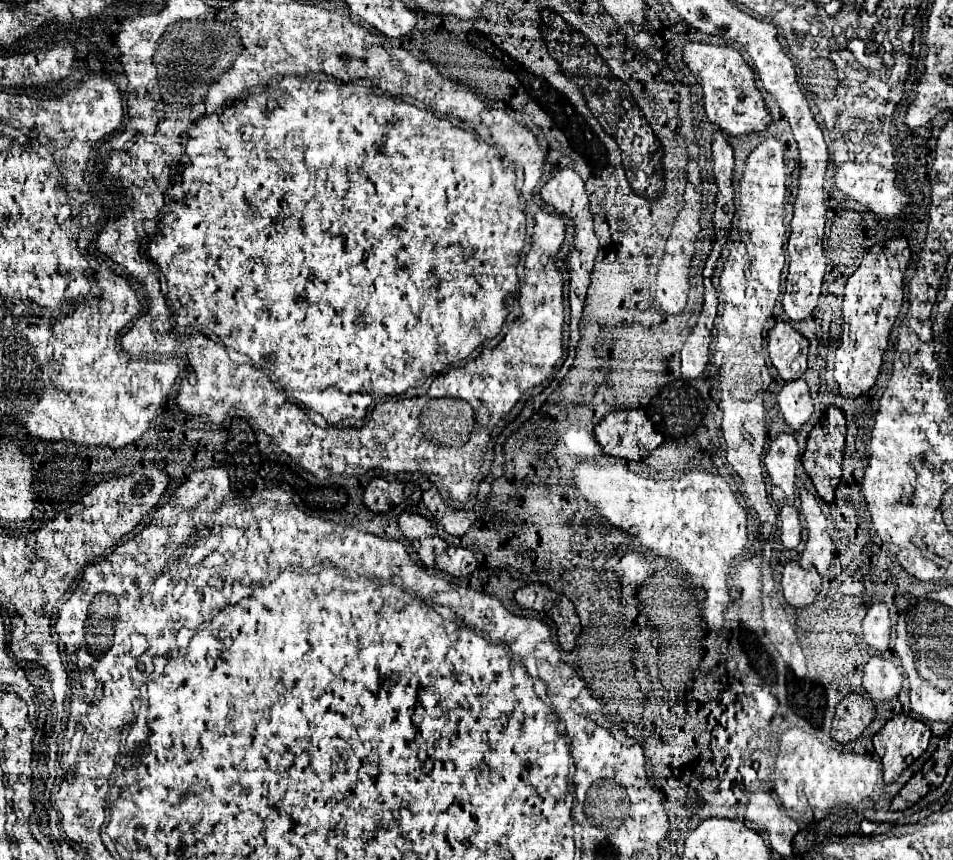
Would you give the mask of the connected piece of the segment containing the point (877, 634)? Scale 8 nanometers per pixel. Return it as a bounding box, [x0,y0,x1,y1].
[862,602,890,652]

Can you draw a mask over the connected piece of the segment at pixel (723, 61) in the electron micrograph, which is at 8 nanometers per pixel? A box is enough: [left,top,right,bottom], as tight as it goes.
[682,42,770,136]

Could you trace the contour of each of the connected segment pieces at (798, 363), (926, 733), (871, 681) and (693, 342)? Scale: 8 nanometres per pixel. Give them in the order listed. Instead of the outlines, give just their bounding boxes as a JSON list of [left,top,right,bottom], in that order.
[[768,322,808,380],[874,714,932,782],[862,656,902,702],[682,300,718,380]]

